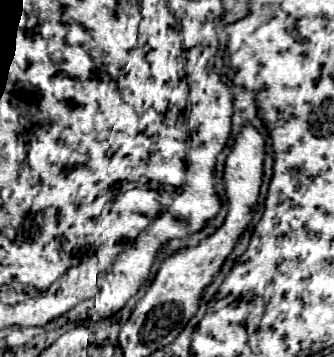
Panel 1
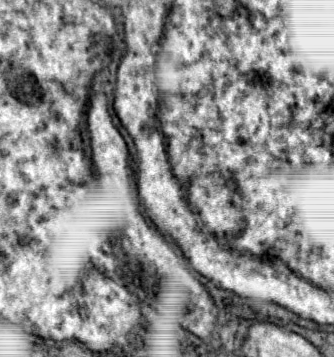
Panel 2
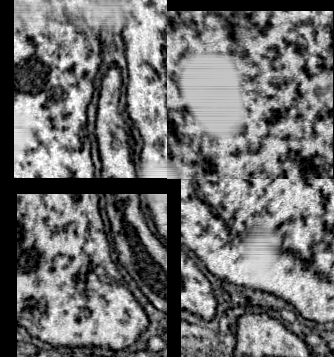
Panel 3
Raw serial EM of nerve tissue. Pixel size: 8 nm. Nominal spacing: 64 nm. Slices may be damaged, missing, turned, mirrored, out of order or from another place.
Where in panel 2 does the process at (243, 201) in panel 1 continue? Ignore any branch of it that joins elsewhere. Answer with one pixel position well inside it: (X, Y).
(160, 278)

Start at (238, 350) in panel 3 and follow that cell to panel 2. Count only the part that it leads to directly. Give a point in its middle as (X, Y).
(266, 345)

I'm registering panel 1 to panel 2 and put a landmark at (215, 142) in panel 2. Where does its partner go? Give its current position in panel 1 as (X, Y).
(137, 155)

